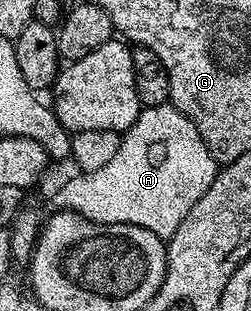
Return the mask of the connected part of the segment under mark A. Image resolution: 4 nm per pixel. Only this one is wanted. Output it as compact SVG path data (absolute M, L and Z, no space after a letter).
M145 106L141 109L134 124L123 131L118 152L98 172L76 172L73 178L56 194L57 207L72 210L83 210L89 217L95 218L99 225L130 224L131 226L147 226L165 240L172 238L182 224L186 212L198 204L202 192L210 188L216 179L218 163L208 146L208 142L198 132L198 128L176 106Z

